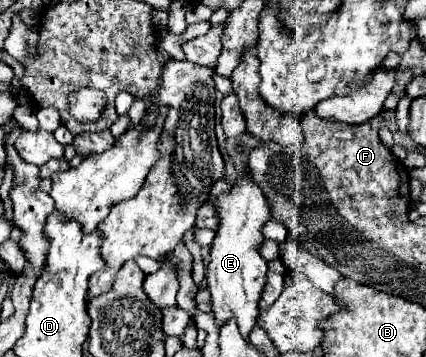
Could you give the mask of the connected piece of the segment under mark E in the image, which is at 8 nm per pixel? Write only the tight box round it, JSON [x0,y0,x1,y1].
[206,172,270,340]

